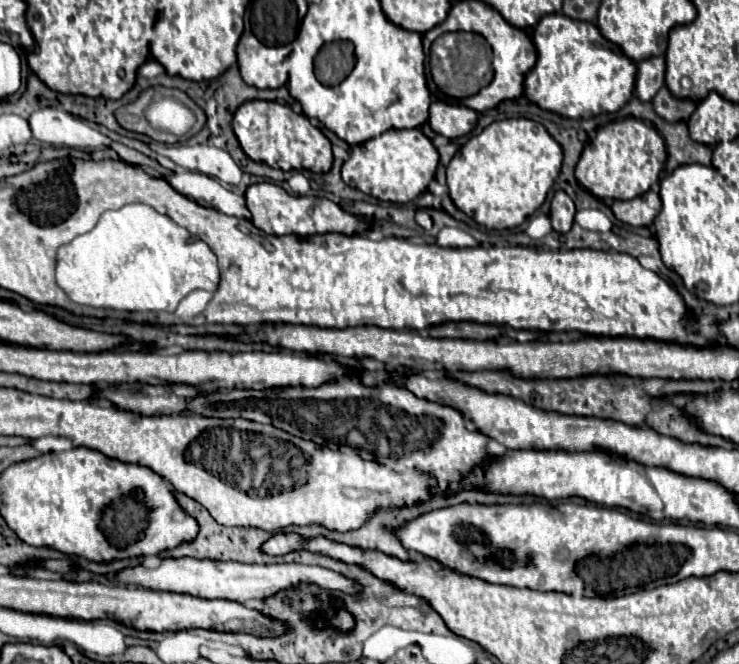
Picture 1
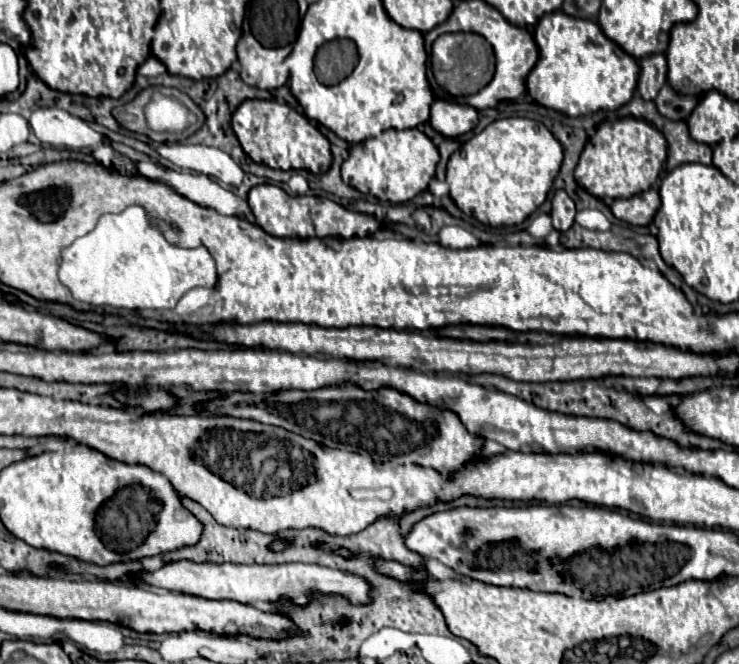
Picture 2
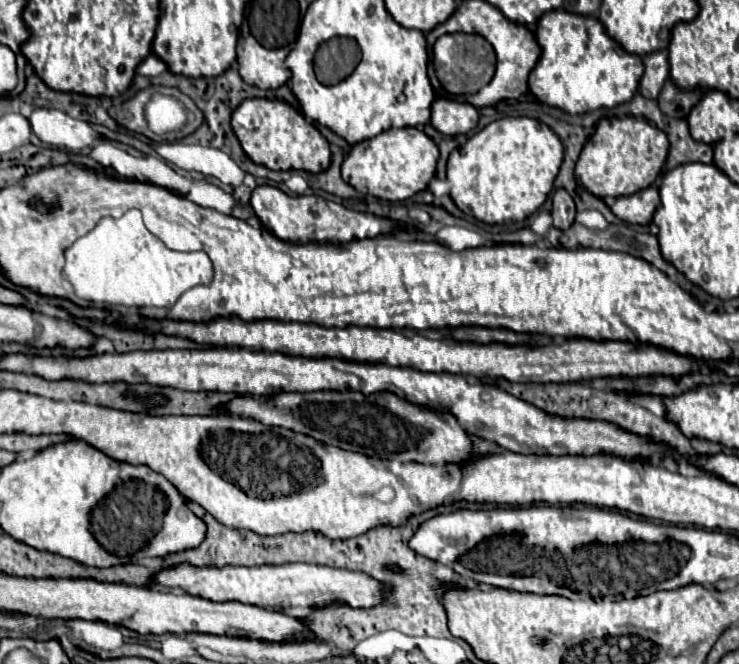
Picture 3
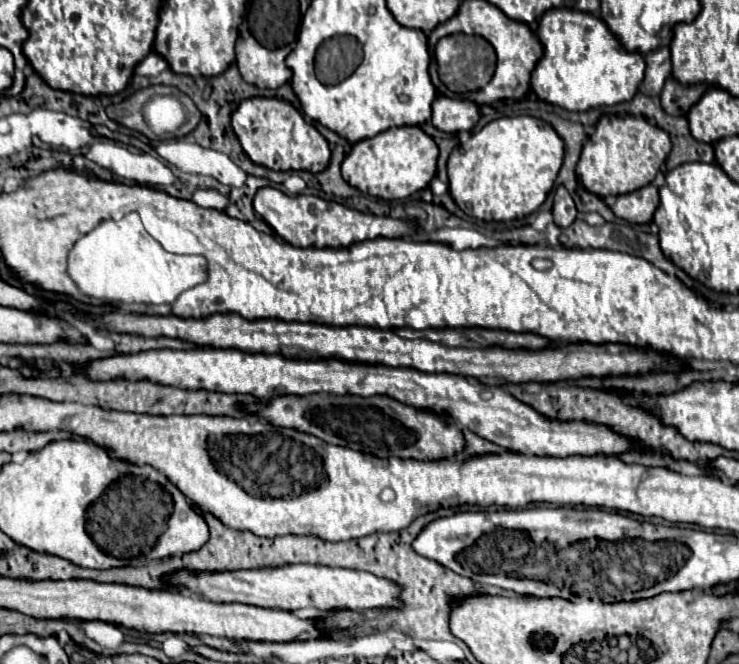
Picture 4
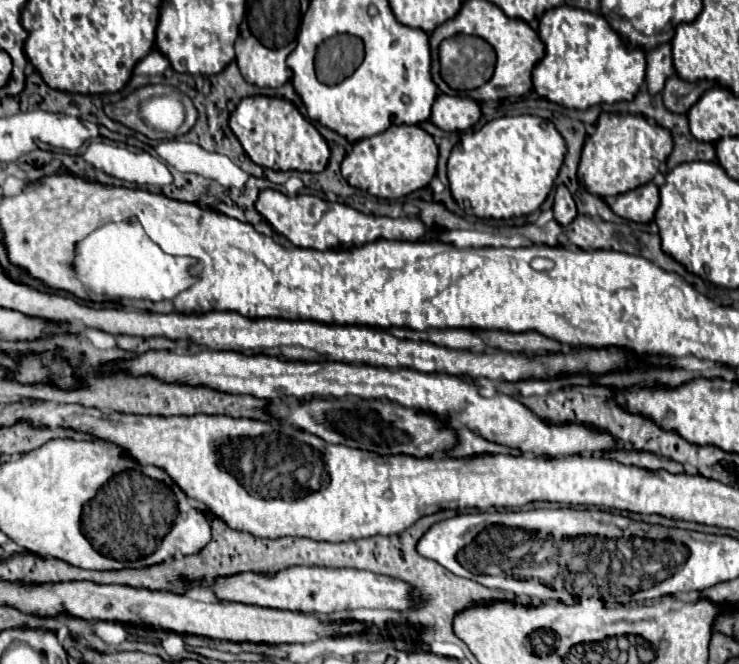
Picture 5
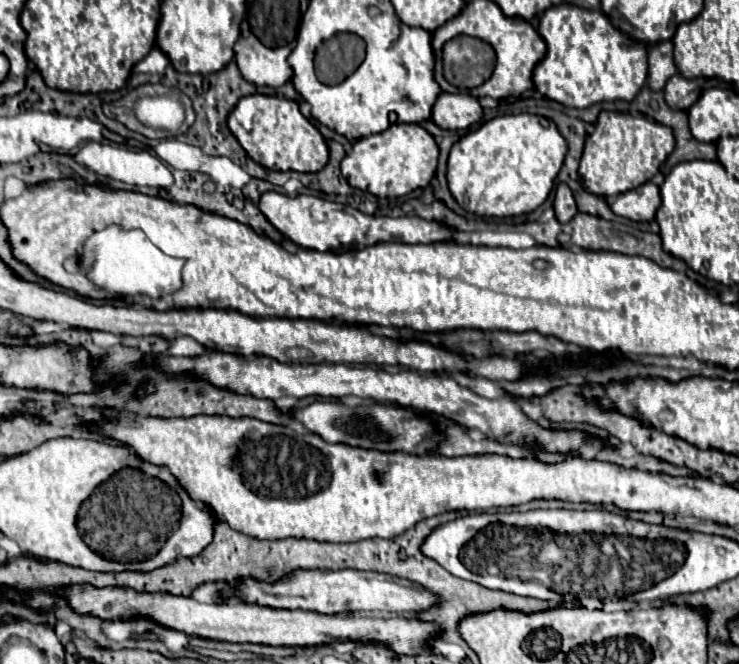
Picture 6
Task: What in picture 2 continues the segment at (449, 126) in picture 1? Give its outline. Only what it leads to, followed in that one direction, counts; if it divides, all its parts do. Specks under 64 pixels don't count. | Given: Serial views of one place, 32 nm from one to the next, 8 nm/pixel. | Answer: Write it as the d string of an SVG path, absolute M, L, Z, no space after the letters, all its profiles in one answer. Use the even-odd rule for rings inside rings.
M436 100L430 108L430 124L436 132L456 138L470 132L478 124L478 112L468 104Z

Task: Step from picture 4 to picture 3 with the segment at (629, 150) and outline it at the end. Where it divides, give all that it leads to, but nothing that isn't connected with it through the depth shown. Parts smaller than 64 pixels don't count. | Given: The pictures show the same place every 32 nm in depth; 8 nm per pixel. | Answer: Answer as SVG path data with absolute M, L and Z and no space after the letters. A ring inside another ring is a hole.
M602 118L596 132L584 144L576 164L576 178L580 184L598 198L630 196L654 184L670 150L668 136L654 128L644 118Z

